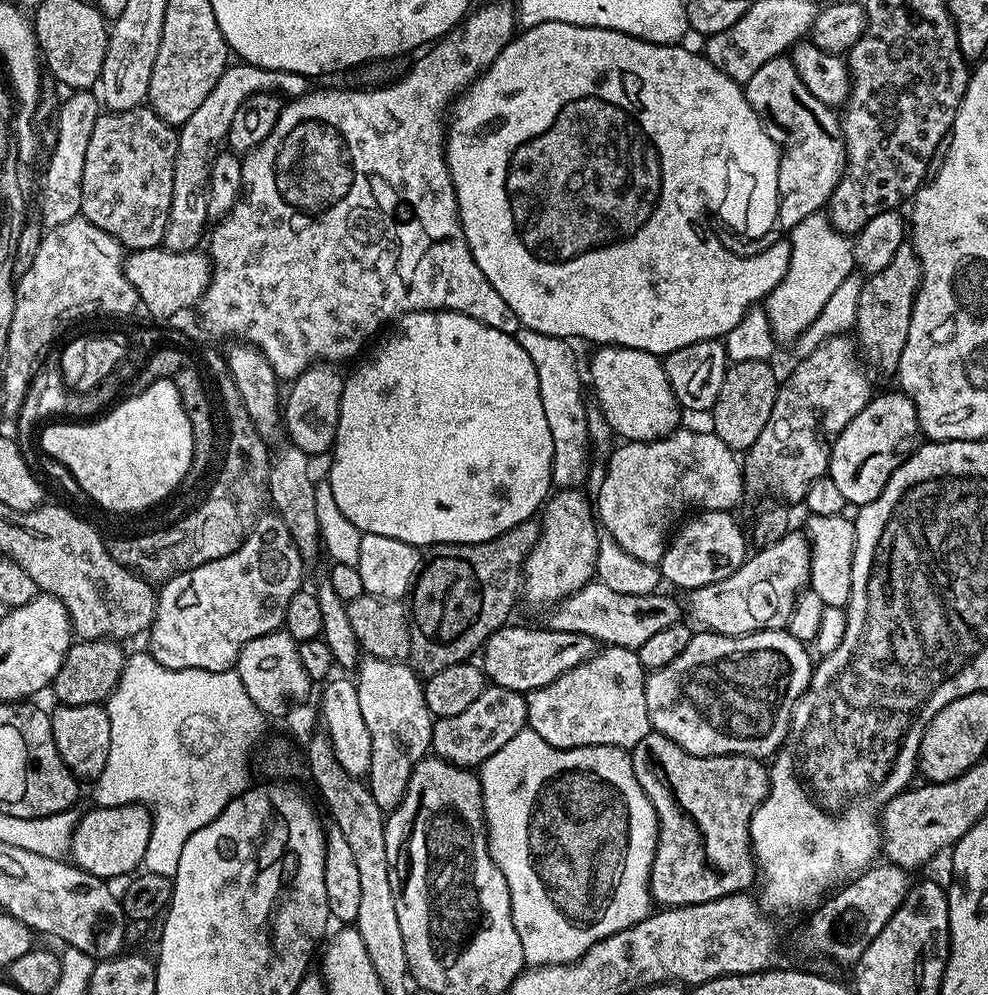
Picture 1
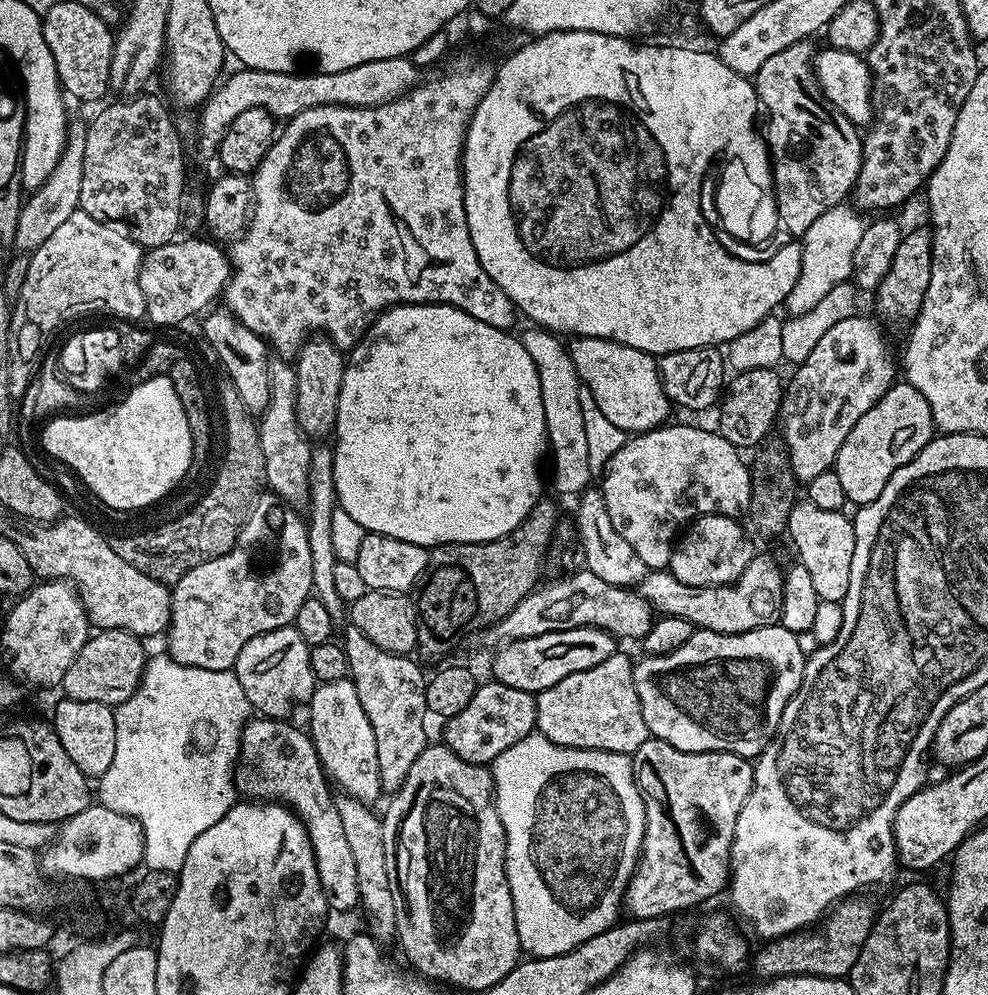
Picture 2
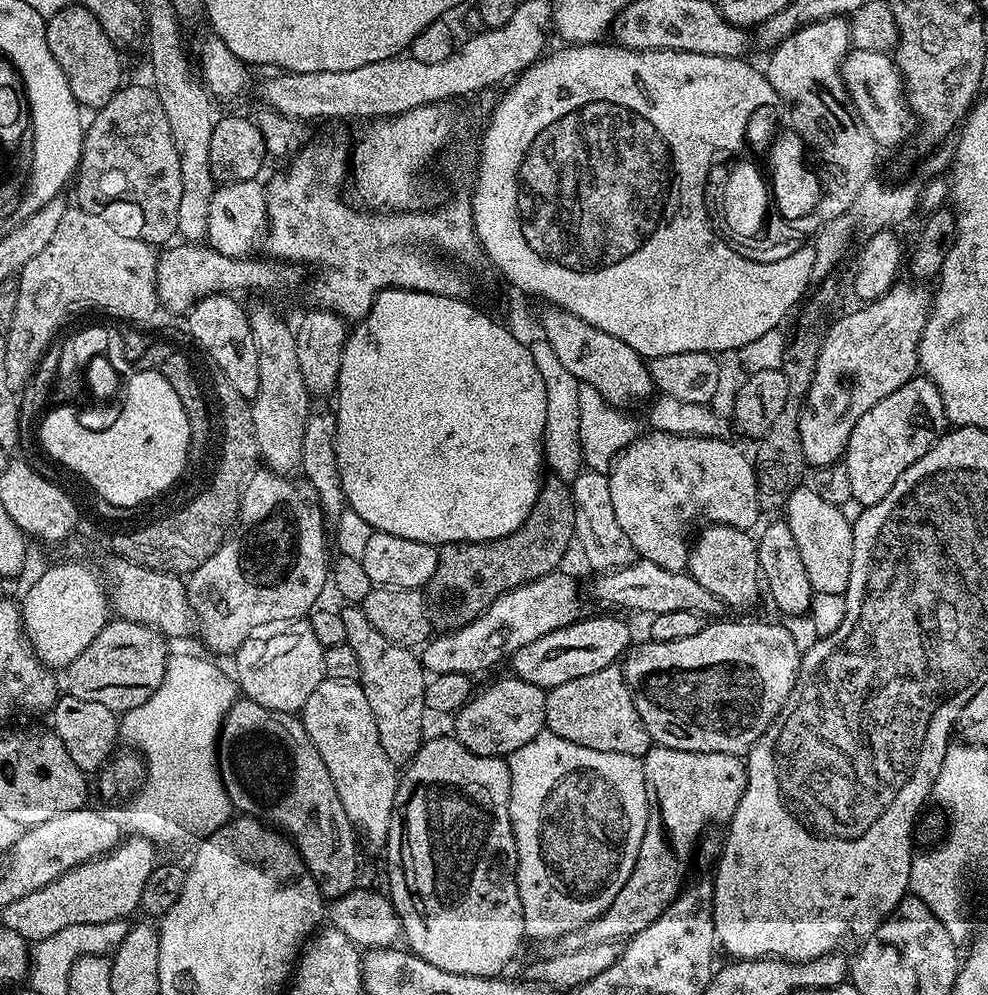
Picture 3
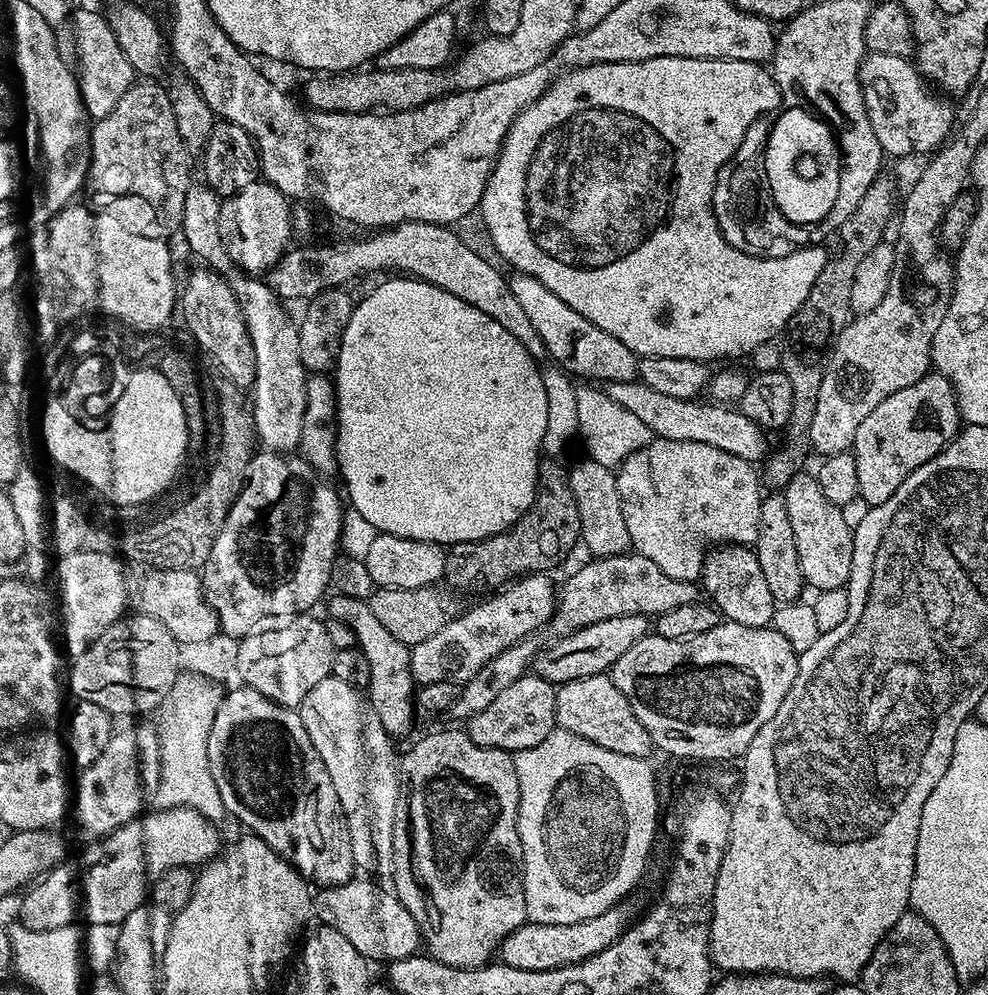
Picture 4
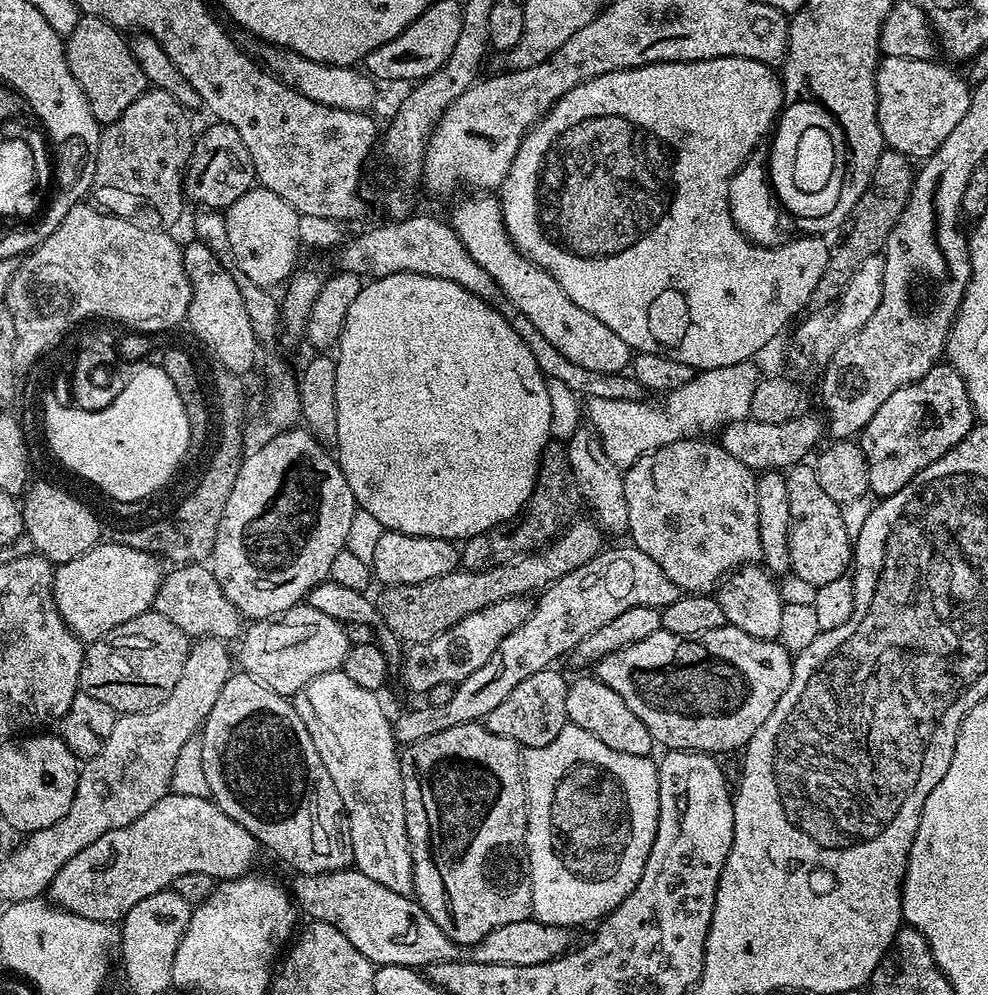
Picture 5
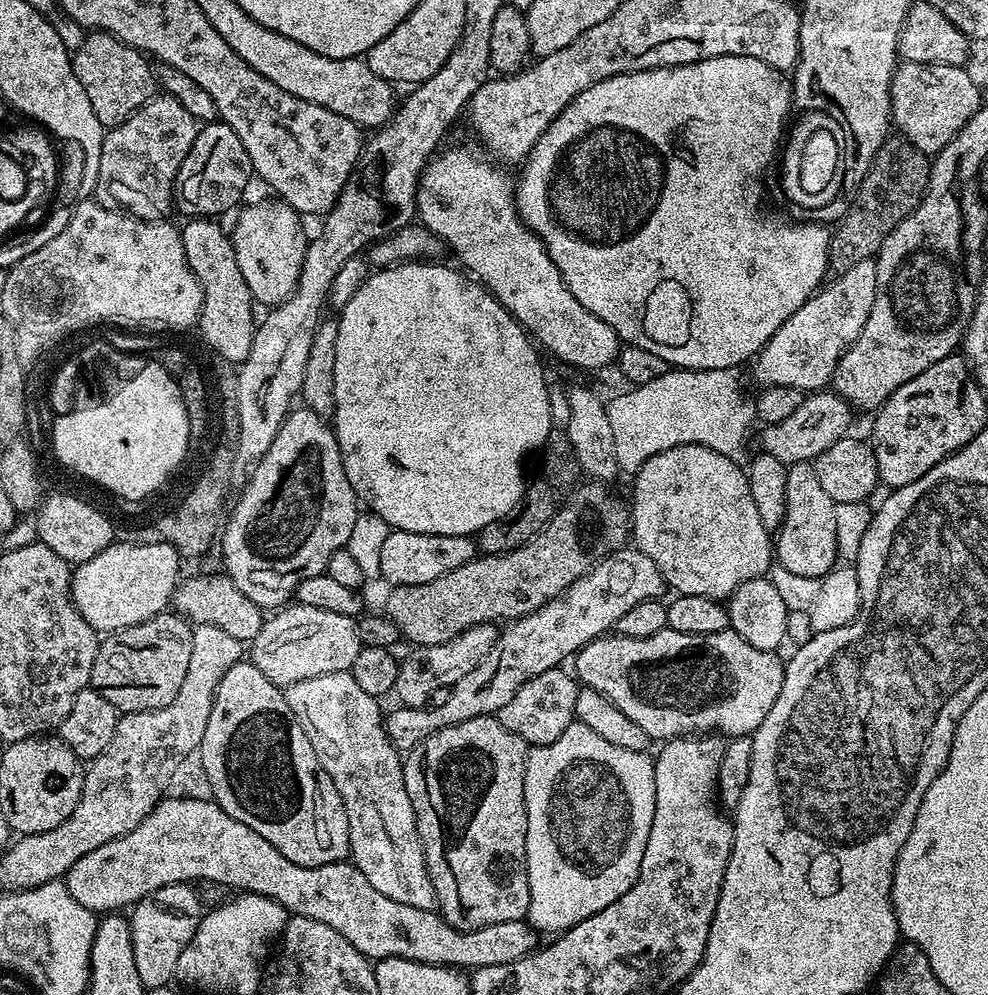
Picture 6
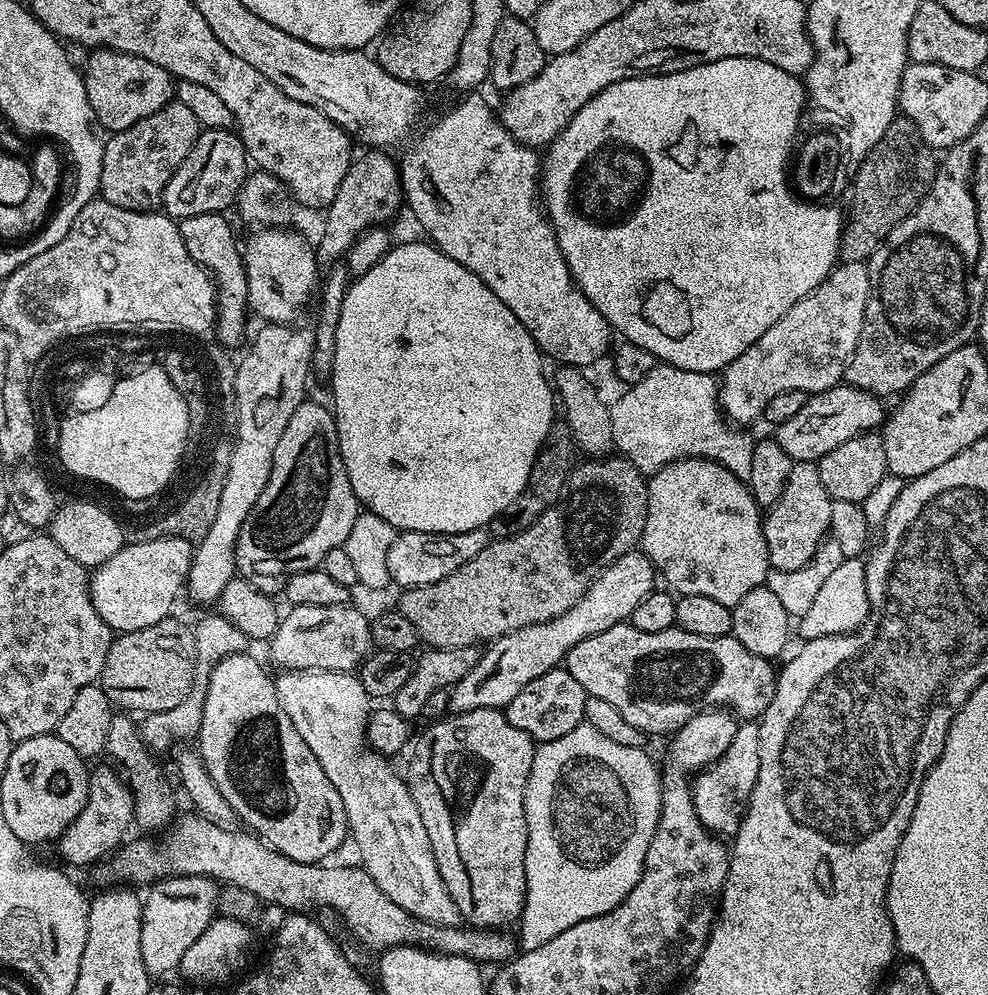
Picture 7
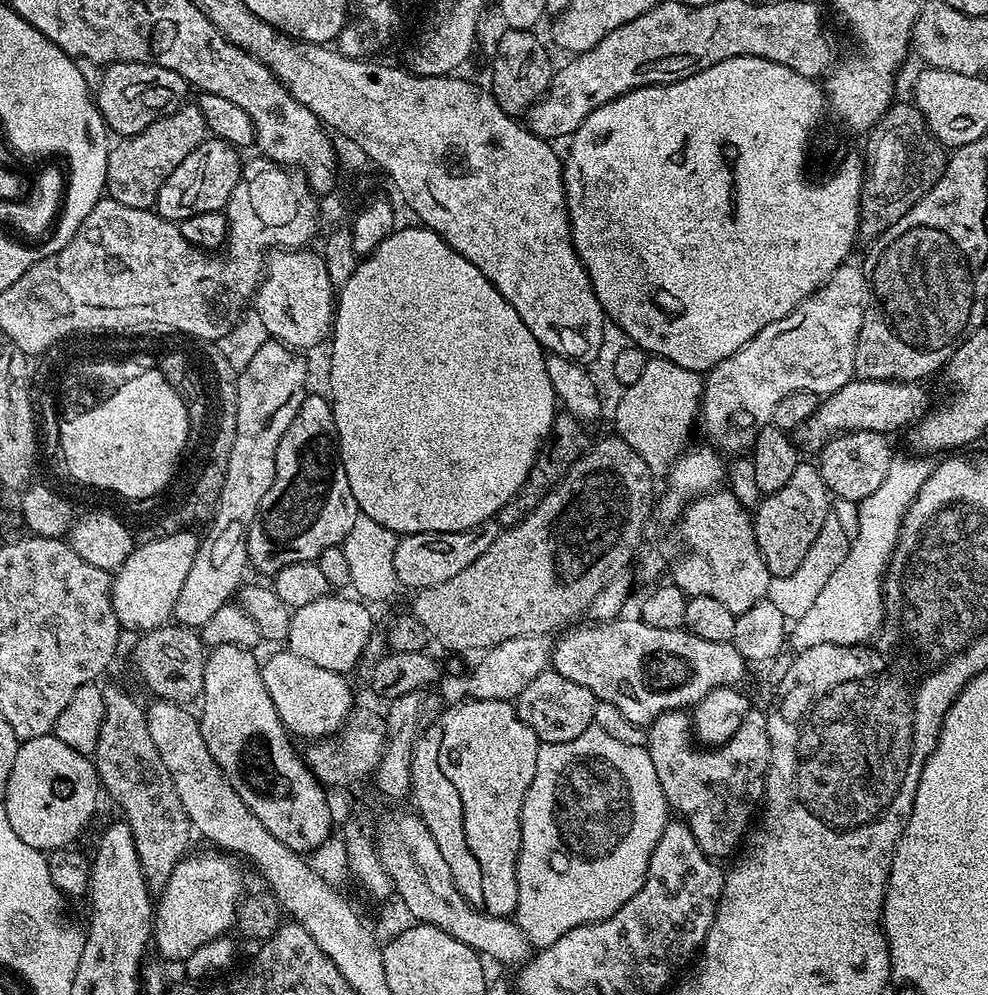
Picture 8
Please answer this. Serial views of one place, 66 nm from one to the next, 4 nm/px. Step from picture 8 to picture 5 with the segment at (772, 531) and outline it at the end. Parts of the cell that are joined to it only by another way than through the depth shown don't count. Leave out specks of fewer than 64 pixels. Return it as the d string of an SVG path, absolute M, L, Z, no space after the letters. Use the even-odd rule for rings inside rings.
M801 462L793 464L786 472L786 486L789 488L790 518L792 529L790 530L790 572L810 586L818 589L827 584L833 584L834 578L842 578L854 564L854 538L851 536L842 522L840 513L841 505L834 502L822 490L818 482L818 474L811 463Z

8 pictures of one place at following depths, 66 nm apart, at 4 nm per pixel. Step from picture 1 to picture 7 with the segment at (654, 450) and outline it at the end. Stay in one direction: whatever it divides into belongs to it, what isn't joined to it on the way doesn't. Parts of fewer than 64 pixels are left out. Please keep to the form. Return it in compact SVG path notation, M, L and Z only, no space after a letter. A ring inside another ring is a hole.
M688 456L662 466L662 470L647 477L647 482L646 526L640 535L639 547L673 593L702 594L733 609L750 590L765 583L770 565L762 509L745 481L718 462L705 460L703 456Z

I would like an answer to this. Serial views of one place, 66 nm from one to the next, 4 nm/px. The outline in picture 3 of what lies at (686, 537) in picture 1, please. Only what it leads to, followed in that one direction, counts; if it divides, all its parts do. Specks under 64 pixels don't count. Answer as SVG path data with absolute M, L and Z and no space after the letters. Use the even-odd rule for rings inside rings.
M713 524L703 530L705 532L700 537L697 535L691 541L688 549L688 567L686 569L688 575L694 578L694 582L698 582L698 586L702 586L702 590L710 590L710 594L714 594L727 607L729 604L732 608L740 608L743 604L754 603L756 595L759 592L761 595L762 592L762 577L756 549L757 537L751 531L731 528L725 524Z

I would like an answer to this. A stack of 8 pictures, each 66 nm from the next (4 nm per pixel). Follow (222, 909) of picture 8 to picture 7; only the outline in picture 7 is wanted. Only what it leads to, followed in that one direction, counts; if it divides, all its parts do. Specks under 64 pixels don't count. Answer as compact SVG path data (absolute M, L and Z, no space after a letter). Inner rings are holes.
M169 876L147 889L142 903L142 962L146 962L149 977L175 973L182 954L202 938L218 912L218 884L207 876Z

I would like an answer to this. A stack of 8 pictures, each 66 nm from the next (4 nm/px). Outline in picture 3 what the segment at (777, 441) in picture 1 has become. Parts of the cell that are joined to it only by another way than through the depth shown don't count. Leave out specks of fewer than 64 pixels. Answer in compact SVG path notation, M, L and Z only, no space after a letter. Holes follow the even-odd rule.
M897 282L881 300L865 303L861 307L864 308L861 312L848 312L845 316L838 317L836 324L827 325L822 336L816 373L810 382L800 418L802 454L813 469L837 463L843 457L858 418L862 418L862 414L866 414L870 406L878 406L882 398L894 394L894 390L906 386L906 382L910 382L917 375L920 363L918 346L922 338L922 330L926 326L928 316L932 313L933 293L929 289L927 292L920 285L923 283L912 283L916 284Z

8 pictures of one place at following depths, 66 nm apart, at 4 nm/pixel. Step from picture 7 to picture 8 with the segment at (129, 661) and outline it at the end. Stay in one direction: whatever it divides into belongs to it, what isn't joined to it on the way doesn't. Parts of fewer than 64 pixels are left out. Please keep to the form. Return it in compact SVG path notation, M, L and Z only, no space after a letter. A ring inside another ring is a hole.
M169 622L139 637L132 660L140 680L153 693L153 697L169 700L172 704L191 705L201 699L204 690L204 657L206 645L195 628Z

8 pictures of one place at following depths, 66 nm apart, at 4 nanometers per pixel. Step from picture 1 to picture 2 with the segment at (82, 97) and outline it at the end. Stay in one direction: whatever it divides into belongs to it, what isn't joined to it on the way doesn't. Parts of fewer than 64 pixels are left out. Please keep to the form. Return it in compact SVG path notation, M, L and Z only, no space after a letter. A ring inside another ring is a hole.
M73 119L68 125L66 142L62 154L58 158L58 166L50 170L50 178L40 188L31 193L32 197L23 201L18 214L18 226L16 227L16 238L14 248L17 253L31 254L36 248L46 242L46 238L54 233L54 230L70 218L70 214L77 212L80 206L80 195L82 194L82 162L86 158L86 134L87 123L82 119Z

